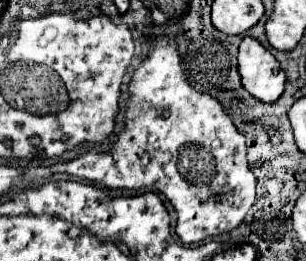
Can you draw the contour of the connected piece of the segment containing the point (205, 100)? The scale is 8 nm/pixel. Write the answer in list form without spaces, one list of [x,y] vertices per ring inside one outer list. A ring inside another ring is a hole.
[[[170,37],[156,39],[156,45],[150,49],[150,55],[142,61],[130,81],[130,93],[132,99],[126,111],[126,129],[124,133],[120,133],[116,145],[108,153],[90,151],[74,161],[52,165],[48,169],[42,169],[42,179],[54,173],[68,173],[118,191],[138,191],[152,187],[166,195],[166,199],[176,209],[176,233],[186,245],[238,227],[256,199],[256,177],[252,175],[246,163],[244,135],[236,129],[236,125],[224,113],[222,105],[216,99],[188,85],[184,69],[180,65],[176,43],[170,41]]]

